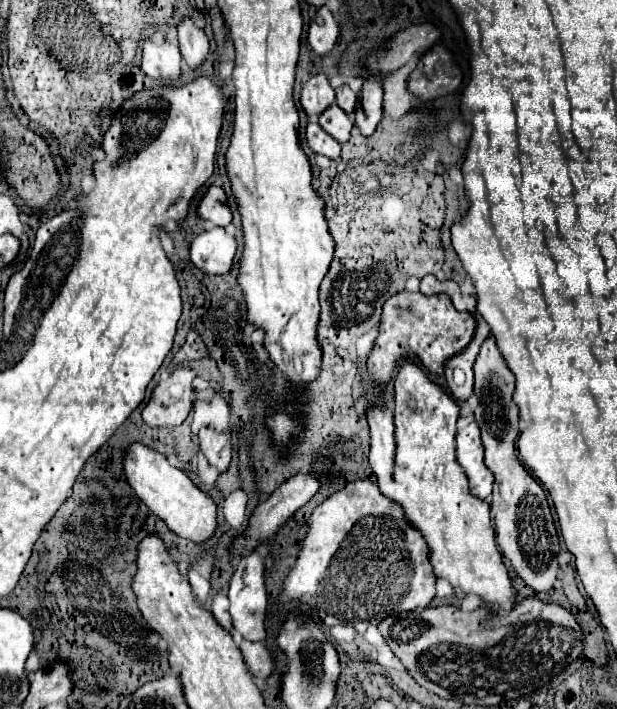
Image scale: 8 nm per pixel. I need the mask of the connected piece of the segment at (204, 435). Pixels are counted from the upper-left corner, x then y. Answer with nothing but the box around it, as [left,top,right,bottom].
[199,427,233,473]

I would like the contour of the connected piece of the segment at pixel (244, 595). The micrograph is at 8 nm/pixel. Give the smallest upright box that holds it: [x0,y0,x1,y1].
[229,549,267,641]

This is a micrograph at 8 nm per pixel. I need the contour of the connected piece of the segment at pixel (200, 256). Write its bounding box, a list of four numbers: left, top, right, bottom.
[191,227,237,275]

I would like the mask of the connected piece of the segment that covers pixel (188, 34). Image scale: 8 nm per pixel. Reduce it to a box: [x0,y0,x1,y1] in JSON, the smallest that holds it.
[177,15,209,69]

